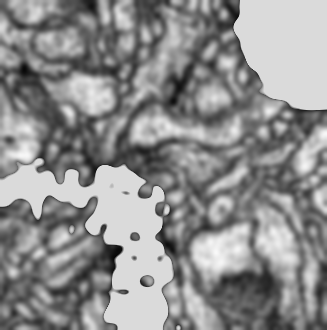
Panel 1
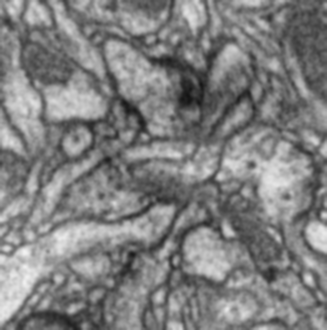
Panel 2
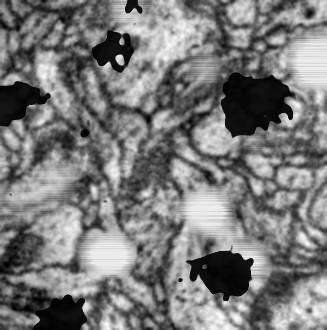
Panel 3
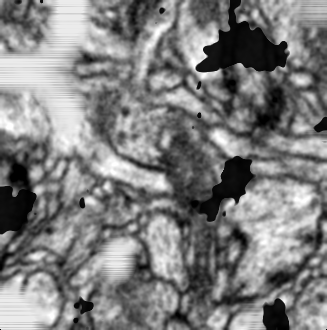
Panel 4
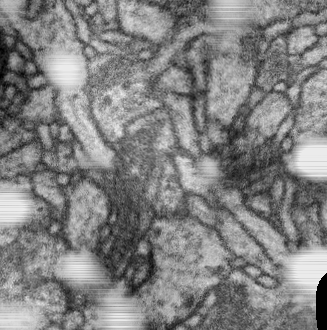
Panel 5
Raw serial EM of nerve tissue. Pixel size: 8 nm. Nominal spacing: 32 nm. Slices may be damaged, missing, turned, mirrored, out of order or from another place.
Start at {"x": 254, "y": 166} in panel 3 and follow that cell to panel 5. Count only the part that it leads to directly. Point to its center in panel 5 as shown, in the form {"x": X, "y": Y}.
{"x": 45, "y": 181}

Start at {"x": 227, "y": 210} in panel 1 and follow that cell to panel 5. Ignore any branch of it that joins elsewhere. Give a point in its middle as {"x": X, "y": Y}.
{"x": 177, "y": 82}

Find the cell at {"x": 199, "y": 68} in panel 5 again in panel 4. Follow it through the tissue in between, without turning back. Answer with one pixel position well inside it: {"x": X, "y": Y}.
{"x": 167, "y": 53}

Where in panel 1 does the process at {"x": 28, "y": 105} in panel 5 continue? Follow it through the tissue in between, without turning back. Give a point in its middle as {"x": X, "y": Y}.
{"x": 210, "y": 99}

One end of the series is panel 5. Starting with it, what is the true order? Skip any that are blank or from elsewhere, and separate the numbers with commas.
5, 4, 3, 2, 1

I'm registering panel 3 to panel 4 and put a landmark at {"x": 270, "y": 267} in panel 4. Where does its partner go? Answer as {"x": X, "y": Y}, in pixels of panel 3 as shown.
{"x": 188, "y": 21}

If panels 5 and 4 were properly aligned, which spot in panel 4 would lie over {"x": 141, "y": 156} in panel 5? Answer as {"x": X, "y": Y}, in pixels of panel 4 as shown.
{"x": 188, "y": 158}

